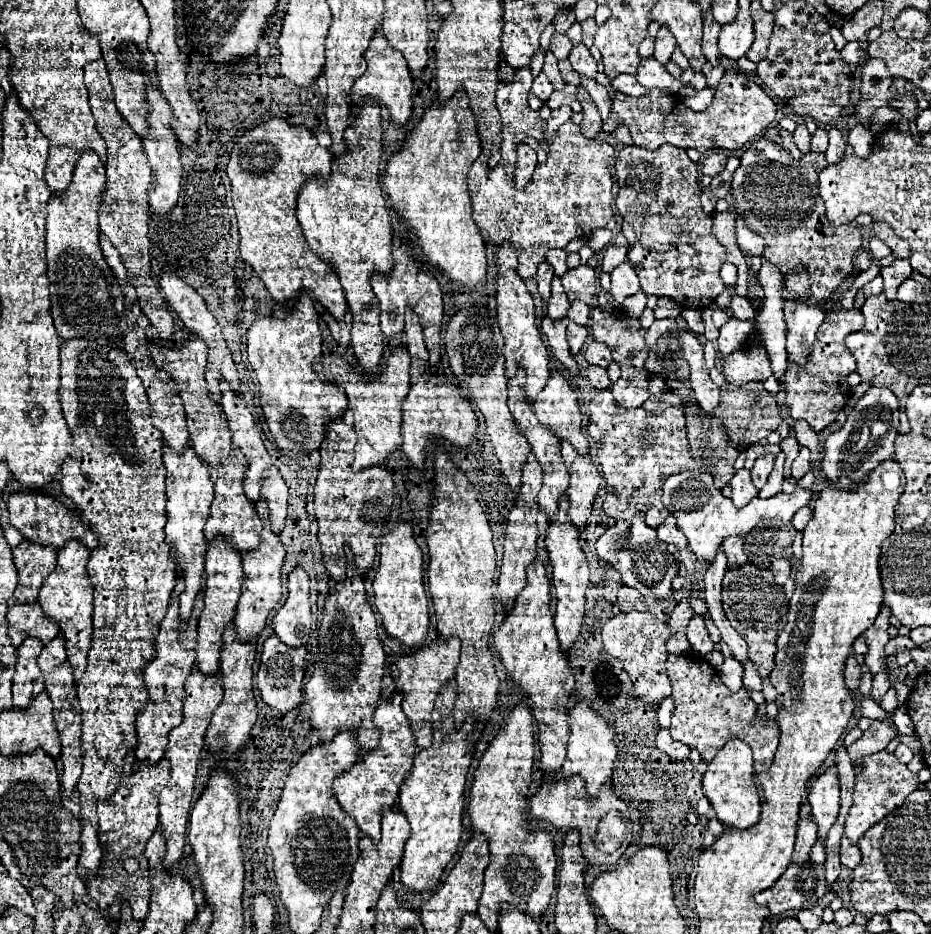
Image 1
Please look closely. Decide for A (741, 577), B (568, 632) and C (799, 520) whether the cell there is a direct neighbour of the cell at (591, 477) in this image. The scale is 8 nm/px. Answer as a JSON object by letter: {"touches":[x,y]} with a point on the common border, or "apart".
{"A":"apart","B":{"touches":[568,510]},"C":"apart"}

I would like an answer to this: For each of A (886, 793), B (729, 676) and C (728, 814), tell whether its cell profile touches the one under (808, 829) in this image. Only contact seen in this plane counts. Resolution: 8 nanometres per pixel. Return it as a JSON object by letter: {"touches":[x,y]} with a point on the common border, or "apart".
{"A":"apart","B":"apart","C":"apart"}

